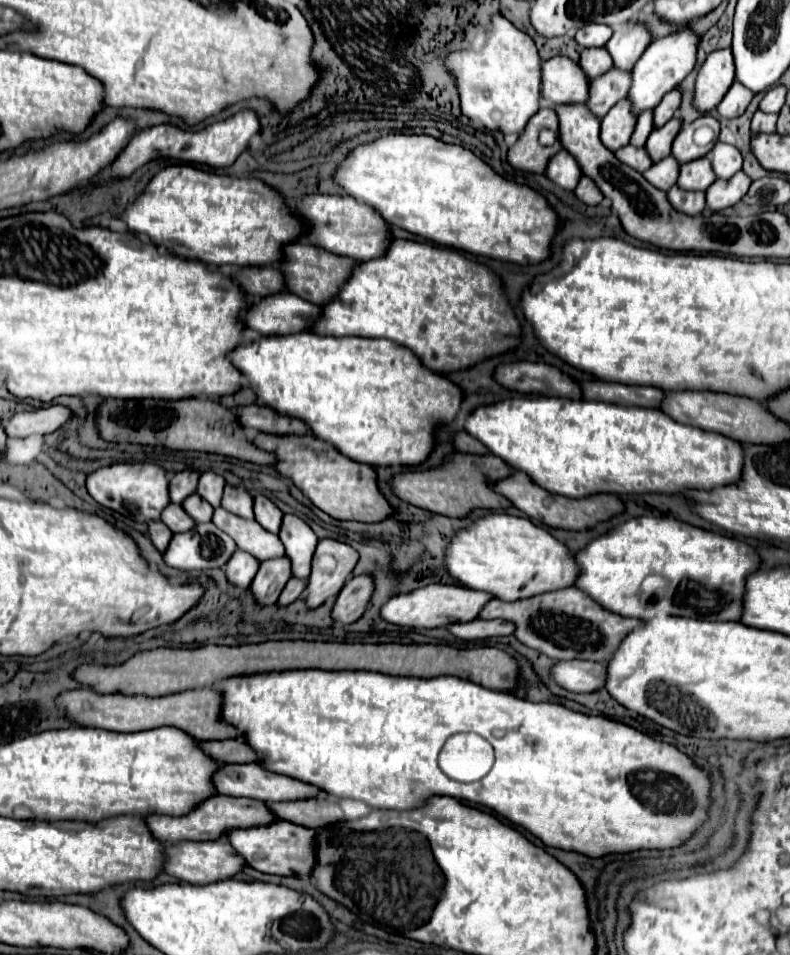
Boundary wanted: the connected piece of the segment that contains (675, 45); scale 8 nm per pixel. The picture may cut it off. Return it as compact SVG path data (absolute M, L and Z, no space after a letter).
M681 28L665 38L653 40L647 46L643 56L637 60L637 64L631 70L631 86L627 92L627 100L631 102L631 114L639 116L645 110L653 110L669 90L677 88L677 84L695 66L697 44L699 44L699 38L695 36L695 32L691 32L689 28Z

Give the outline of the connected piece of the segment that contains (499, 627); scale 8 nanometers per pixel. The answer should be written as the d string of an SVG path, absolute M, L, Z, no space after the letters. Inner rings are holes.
M471 620L471 622L455 622L445 626L453 636L461 640L479 640L491 636L507 636L513 634L513 624L507 620Z

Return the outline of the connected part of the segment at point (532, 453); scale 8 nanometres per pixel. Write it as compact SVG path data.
M539 396L539 398L509 398L501 400L489 406L475 408L467 418L465 418L465 430L477 438L481 444L489 448L491 454L499 456L509 468L525 472L533 484L541 486L543 490L549 490L553 494L561 496L589 496L593 492L609 492L609 494L631 494L631 492L665 492L673 494L673 488L715 488L717 484L727 484L729 480L737 480L737 472L741 472L741 452L743 446L731 438L725 438L717 432L707 432L701 428L685 426L675 422L673 418L665 416L657 408L639 408L639 406L621 406L621 404L609 404L609 402L593 402L593 400L571 400L571 398L557 398L557 396Z

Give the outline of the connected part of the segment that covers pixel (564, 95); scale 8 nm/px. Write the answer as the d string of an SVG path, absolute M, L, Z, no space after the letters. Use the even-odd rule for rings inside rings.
M555 56L541 62L541 96L555 106L583 104L589 80L585 80L579 64L567 56Z

